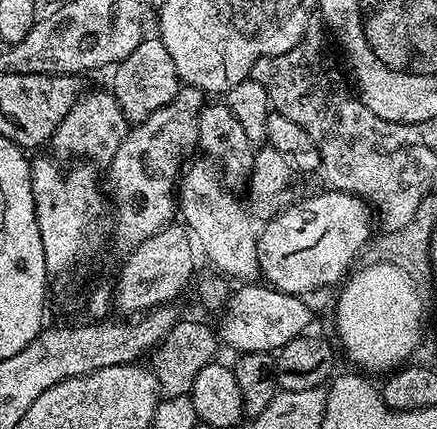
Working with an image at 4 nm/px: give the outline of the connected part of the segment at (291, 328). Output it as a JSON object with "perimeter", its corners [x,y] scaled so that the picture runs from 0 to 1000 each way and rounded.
{"perimeter":[[[551,664],[524,697],[524,718],[506,744],[501,790],[508,802],[535,809],[535,821],[602,818],[632,821],[666,793],[709,769],[707,751],[719,751],[721,737],[703,720],[691,690],[659,688],[629,669],[600,664]]]}

